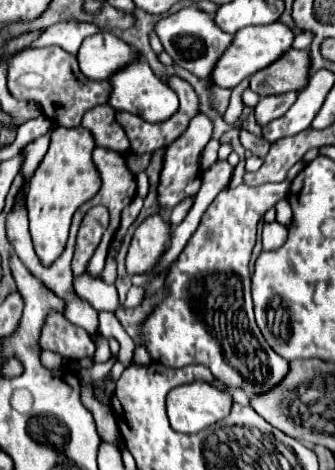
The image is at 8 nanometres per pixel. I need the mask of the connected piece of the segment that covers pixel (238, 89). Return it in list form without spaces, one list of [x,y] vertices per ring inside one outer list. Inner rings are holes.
[[[249,78],[244,79],[240,85],[236,86],[232,90],[232,94],[230,97],[229,105],[227,110],[224,113],[224,120],[228,124],[234,124],[239,116],[241,115],[243,108],[244,108],[244,103],[242,100],[242,94],[245,89],[249,87]]]

